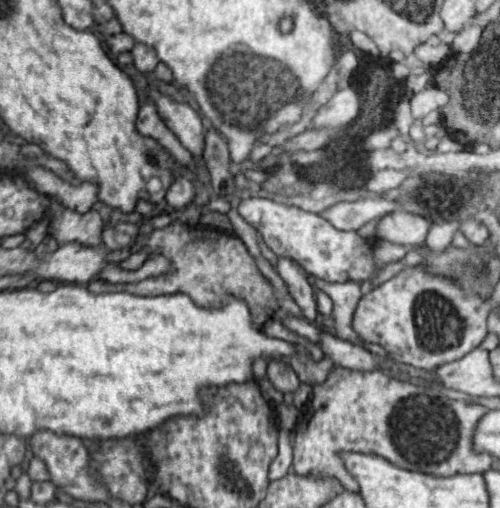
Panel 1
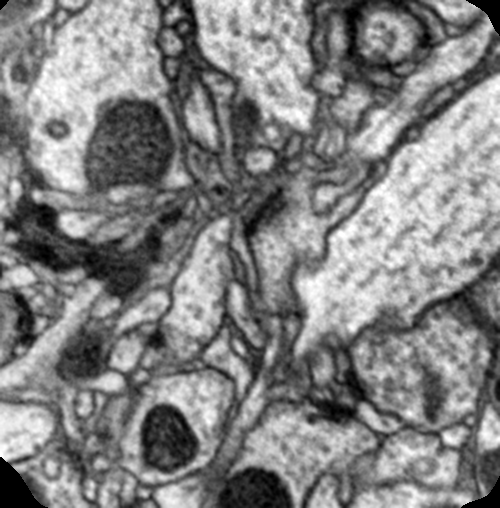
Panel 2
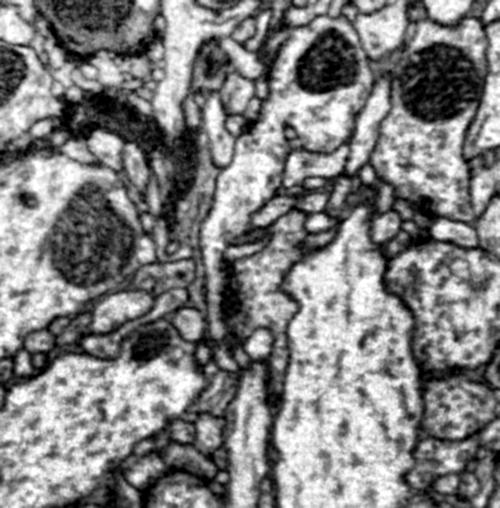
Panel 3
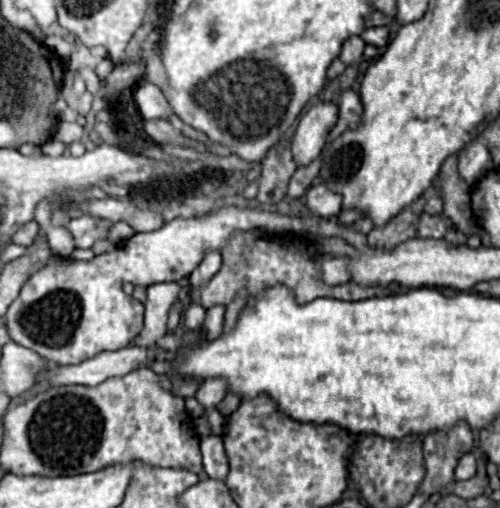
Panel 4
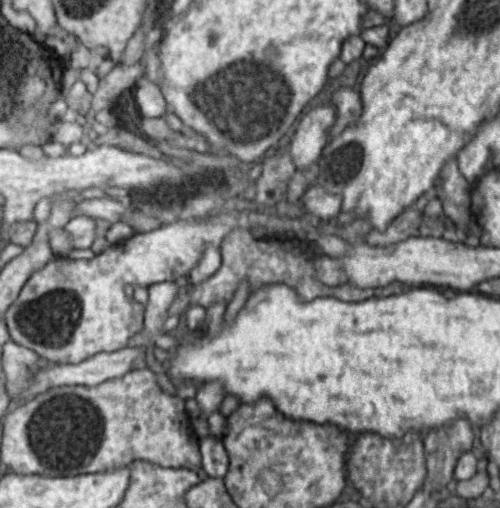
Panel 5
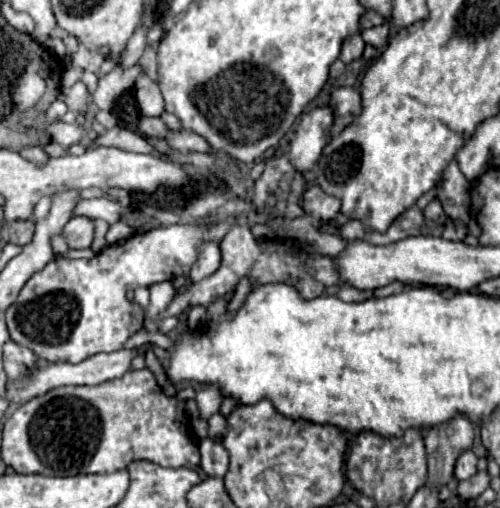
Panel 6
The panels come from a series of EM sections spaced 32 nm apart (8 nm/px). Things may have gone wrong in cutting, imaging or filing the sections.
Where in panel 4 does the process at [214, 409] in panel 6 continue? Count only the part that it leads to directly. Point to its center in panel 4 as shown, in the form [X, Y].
[212, 394]

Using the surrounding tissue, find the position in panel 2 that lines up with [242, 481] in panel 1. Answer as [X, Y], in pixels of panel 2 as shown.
[429, 402]

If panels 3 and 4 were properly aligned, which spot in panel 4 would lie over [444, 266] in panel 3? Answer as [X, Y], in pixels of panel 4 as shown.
[248, 449]

